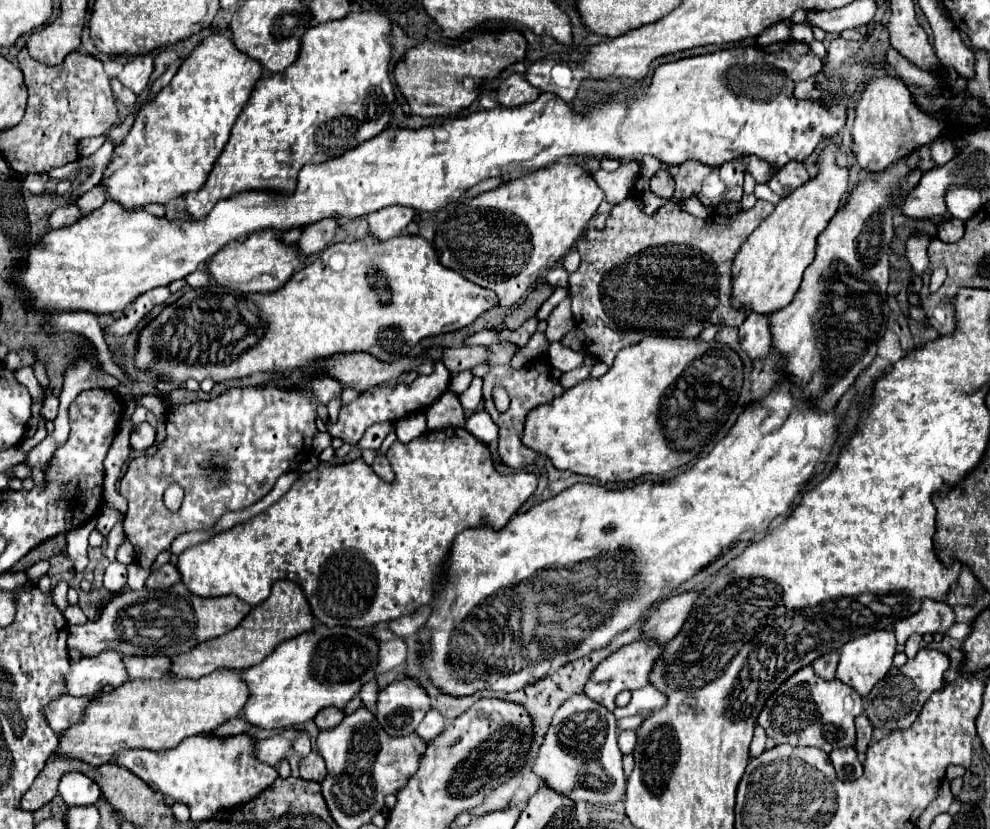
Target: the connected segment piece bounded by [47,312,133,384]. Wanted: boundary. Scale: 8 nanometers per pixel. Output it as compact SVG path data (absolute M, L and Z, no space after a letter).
M57 312L57 318L53 318L53 322L49 322L47 330L75 332L75 334L91 338L91 342L99 350L99 358L103 362L103 370L107 374L113 374L121 384L133 384L133 380L113 364L113 358L111 358L111 354L107 350L105 340L103 340L103 330L101 330L95 314L91 314L91 312L65 312L65 314Z

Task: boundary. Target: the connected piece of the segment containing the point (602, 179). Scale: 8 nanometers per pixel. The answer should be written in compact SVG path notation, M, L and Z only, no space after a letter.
M623 162L615 172L597 170L593 174L599 188L605 192L605 198L611 204L619 204L629 196L629 190L635 184L635 178L639 176L639 162Z

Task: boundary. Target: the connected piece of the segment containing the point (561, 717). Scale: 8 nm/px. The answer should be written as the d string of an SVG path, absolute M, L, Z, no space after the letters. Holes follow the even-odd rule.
M587 696L567 698L543 738L531 772L541 778L555 792L571 798L573 802L605 802L613 804L623 798L627 778L621 766L621 752L617 748L617 728L615 716L601 704L595 704ZM595 750L599 756L595 758Z

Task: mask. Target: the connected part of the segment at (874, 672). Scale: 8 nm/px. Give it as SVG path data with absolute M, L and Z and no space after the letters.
M875 630L875 632L867 634L867 636L851 640L839 650L841 658L839 658L839 666L837 666L835 678L841 680L843 684L851 686L861 698L865 698L871 692L871 688L889 672L889 668L893 664L895 648L897 648L895 634L893 632L885 632L885 630Z

